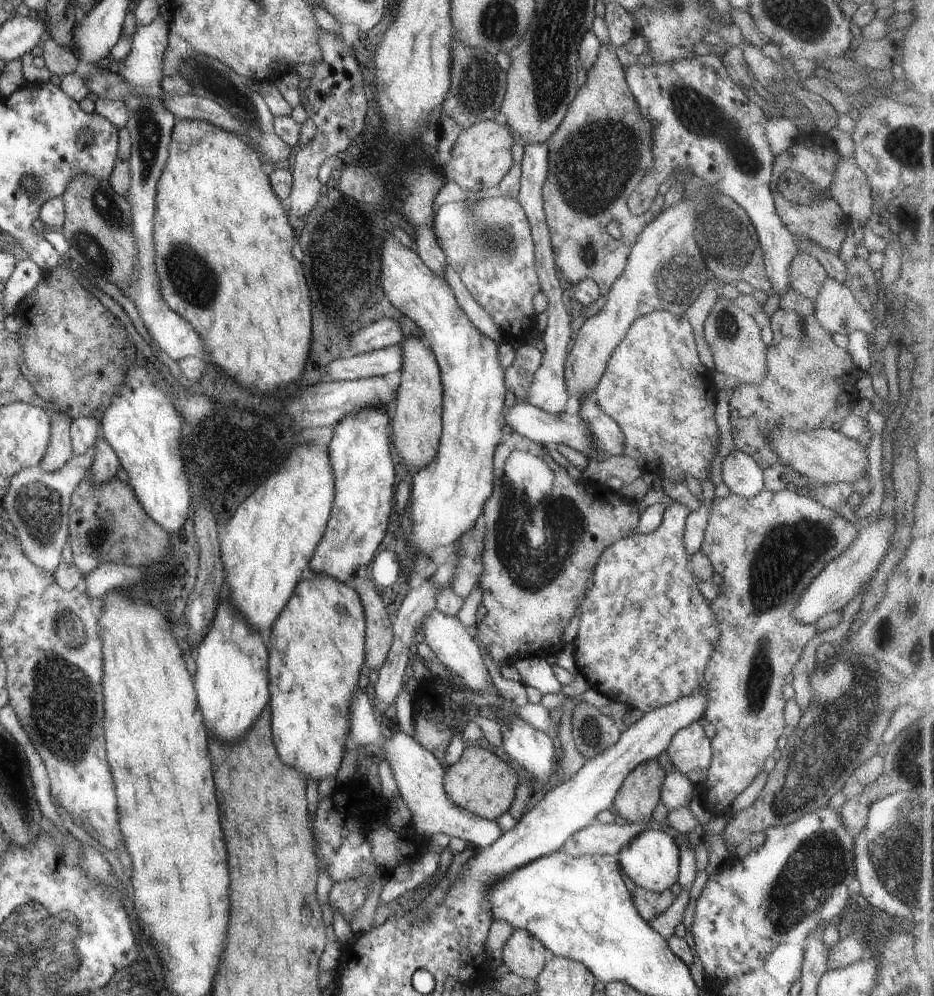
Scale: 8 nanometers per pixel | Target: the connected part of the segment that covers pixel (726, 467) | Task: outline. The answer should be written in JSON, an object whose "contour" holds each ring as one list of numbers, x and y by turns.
{"contour":[[732,451,721,462,721,481,739,497,756,496,762,489,762,469,746,453]]}

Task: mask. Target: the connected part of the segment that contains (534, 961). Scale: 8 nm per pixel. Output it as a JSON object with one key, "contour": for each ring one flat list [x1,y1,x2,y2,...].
{"contour":[[519,928,513,930,501,954,501,962,509,969,509,973,520,978,534,980,546,964,543,944]]}

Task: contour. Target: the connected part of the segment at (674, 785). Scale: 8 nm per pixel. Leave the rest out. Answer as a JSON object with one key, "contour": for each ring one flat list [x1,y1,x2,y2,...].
{"contour":[[673,767,664,776,660,789,659,801,667,812,673,808,688,808,695,786]]}

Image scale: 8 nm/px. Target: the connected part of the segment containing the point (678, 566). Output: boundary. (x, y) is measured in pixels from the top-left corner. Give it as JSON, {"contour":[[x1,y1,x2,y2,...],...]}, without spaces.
{"contour":[[674,502,662,513,659,526,649,534,621,538,605,548,593,572,593,582,580,605,579,628,572,641,578,673,589,687,611,702,625,703,647,713,692,694,703,684,704,669,719,637,709,602,697,589,683,545,684,525,690,511]]}

